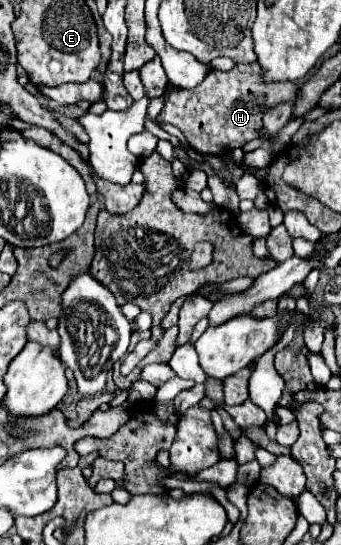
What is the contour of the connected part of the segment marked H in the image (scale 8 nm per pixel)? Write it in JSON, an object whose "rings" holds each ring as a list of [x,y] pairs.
{"rings":[[[257,63],[235,65],[231,71],[211,69],[195,89],[169,89],[164,93],[165,103],[157,122],[173,123],[179,127],[197,153],[219,155],[223,151],[243,147],[247,141],[259,139],[265,111],[281,103],[293,105],[297,95],[299,87],[295,83],[263,83]]]}

